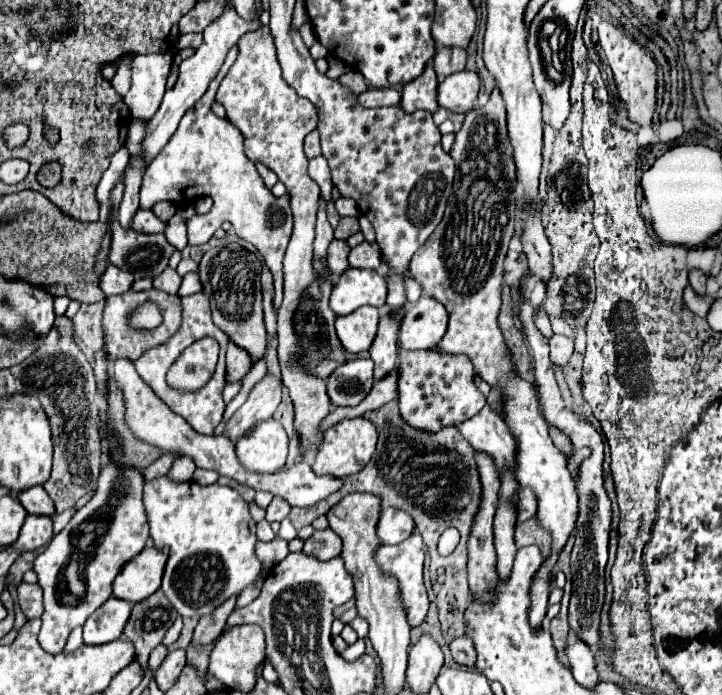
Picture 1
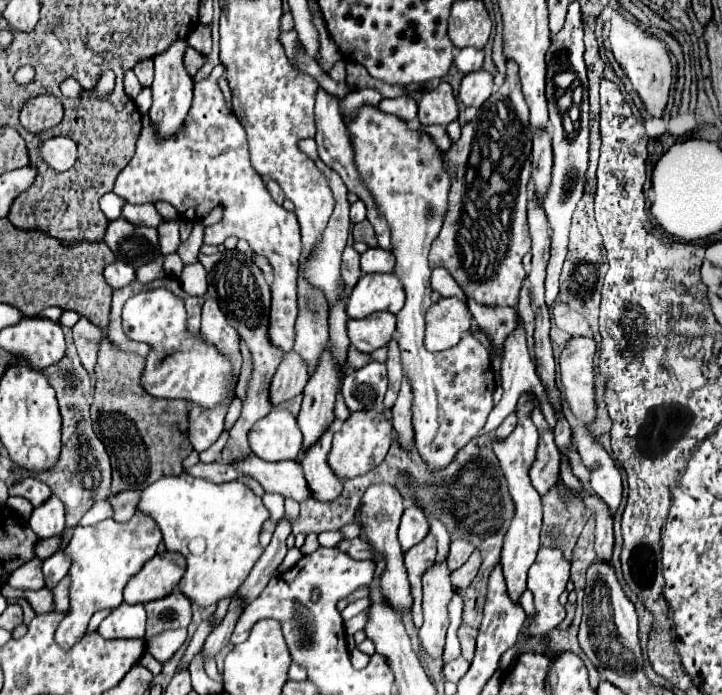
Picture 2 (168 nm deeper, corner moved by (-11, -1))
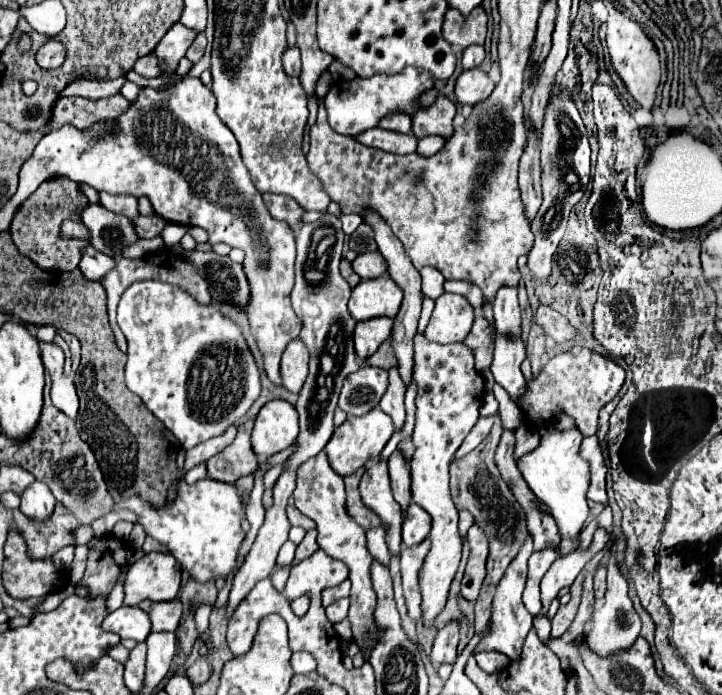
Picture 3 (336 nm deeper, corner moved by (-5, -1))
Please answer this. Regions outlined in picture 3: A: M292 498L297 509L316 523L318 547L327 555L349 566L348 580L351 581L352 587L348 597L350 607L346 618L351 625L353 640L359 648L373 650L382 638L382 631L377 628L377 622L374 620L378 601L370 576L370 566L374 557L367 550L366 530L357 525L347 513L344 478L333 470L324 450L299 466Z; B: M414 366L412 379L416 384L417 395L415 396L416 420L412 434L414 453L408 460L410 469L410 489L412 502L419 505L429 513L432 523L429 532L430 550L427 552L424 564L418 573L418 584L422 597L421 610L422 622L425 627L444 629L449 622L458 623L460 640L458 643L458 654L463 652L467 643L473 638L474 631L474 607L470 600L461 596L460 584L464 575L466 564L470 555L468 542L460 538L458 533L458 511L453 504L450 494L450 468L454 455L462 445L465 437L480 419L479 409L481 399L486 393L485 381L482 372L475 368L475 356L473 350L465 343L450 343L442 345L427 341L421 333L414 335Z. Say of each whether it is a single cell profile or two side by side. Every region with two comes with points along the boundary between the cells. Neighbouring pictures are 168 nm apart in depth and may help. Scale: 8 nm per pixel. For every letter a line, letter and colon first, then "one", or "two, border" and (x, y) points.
A: one
B: two, border (463, 539), (460, 559), (450, 583), (446, 602), (432, 622), (432, 626)

